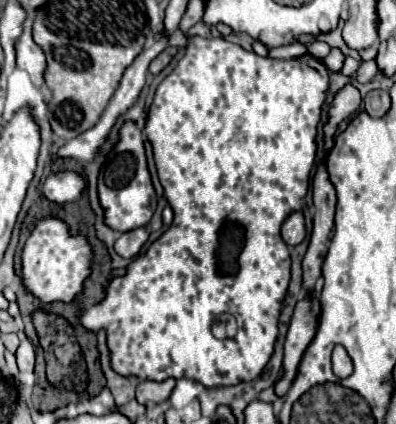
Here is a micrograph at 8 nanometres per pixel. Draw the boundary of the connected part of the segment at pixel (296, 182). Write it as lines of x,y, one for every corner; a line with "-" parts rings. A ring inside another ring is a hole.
192,36
188,38
186,54
174,68
170,76
166,76
154,96
154,102
150,106
150,114
144,126
144,134
148,136
152,148
154,148
154,160
158,168
160,182
164,186
164,194
174,210
174,222
172,226
156,240
152,246
136,256
128,266
124,276
116,276
110,280
106,288
106,296
102,302
94,304
83,312
80,320
82,326
90,332
98,332
100,328
106,330
106,342
110,350
110,366
114,372
122,376
136,376
140,380
156,380
162,382
166,378
190,378
194,382
200,382
206,388
218,388
218,386
234,386
234,382
248,382
250,378
258,378
262,374
266,362
270,360
270,354
274,352
274,342
278,338
278,318
282,300
286,296
286,288
290,282
290,254
286,242
282,242
280,226
292,214
294,210
302,208
304,196
308,192
310,182
310,170
316,160
316,126
320,122
320,110
326,100
328,92
328,70
324,62
314,58
312,54
304,54
300,58
292,60
272,60
266,56
258,56
256,52
248,52
238,44
226,42
224,38
200,38
-
218,314
232,314
238,322
238,332
234,338
218,340
212,336
212,322

